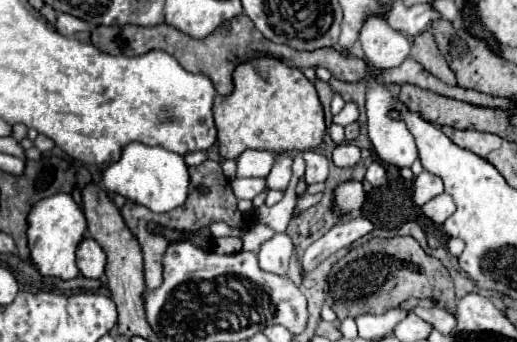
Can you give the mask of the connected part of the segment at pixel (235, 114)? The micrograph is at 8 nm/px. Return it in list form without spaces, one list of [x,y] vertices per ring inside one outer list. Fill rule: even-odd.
[[[261,56],[249,62],[243,62],[233,72],[233,92],[229,96],[217,96],[213,100],[213,116],[215,116],[215,128],[217,128],[217,144],[219,154],[225,160],[235,160],[241,152],[253,148],[253,150],[269,150],[269,152],[305,152],[313,150],[321,144],[325,136],[325,118],[323,118],[323,106],[319,102],[319,96],[313,88],[313,84],[303,76],[299,68],[285,66],[281,60],[271,56]]]

